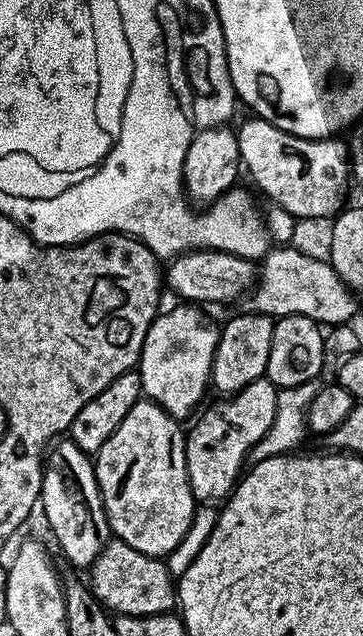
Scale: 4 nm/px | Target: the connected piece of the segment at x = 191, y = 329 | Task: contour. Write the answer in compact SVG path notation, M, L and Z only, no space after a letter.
M181 306L185 307L162 310L151 325L141 350L139 374L144 398L159 404L174 419L185 421L202 406L205 390L210 390L219 331L205 320L200 306Z

